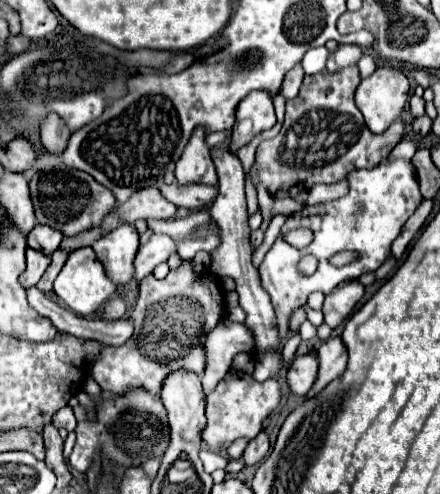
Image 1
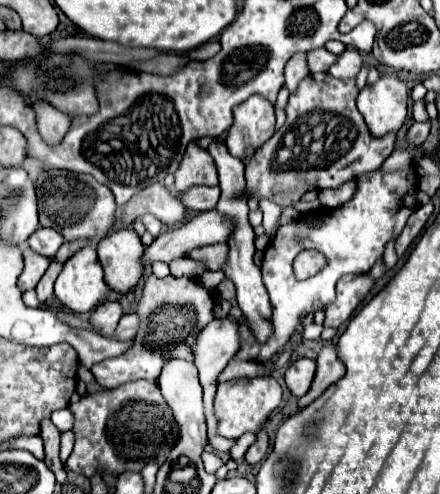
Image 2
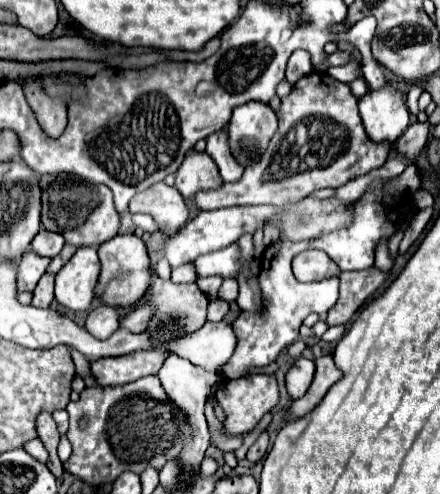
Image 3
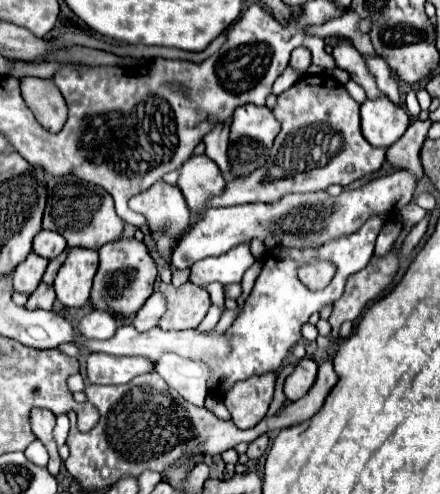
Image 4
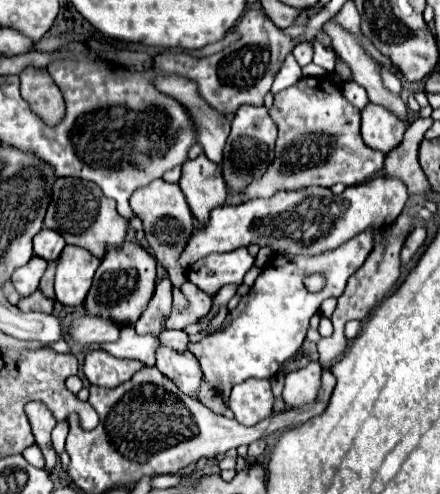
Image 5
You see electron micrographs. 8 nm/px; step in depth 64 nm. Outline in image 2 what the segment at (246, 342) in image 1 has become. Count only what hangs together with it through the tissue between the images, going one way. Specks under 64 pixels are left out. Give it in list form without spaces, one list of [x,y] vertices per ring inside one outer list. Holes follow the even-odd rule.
[[[212,320],[208,326],[204,326],[204,330],[200,330],[200,334],[196,336],[196,342],[192,346],[192,354],[194,354],[194,364],[200,370],[200,380],[203,387],[203,404],[204,414],[207,424],[207,436],[209,444],[218,452],[228,453],[236,440],[226,439],[216,433],[218,421],[214,418],[214,394],[216,394],[216,386],[212,386],[218,378],[218,374],[226,368],[226,364],[230,362],[230,358],[238,352],[240,348],[240,334],[238,334],[238,324],[234,320]]]

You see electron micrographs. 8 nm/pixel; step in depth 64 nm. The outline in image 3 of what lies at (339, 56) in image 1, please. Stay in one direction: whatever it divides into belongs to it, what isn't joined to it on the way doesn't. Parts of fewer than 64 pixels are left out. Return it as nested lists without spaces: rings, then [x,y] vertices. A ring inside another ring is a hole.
[[[350,60],[348,64],[344,66],[336,66],[336,68],[328,68],[328,74],[340,82],[350,82],[350,80],[356,80],[358,76],[358,62],[356,60]]]

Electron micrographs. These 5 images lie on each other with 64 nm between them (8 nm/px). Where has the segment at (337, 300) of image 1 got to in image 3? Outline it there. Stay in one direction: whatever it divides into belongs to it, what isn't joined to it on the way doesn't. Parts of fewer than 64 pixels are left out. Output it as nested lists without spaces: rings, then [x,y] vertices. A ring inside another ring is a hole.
[[[376,266],[360,270],[360,272],[344,272],[340,274],[340,298],[328,310],[328,326],[348,324],[358,308],[384,284],[388,272],[378,270]]]

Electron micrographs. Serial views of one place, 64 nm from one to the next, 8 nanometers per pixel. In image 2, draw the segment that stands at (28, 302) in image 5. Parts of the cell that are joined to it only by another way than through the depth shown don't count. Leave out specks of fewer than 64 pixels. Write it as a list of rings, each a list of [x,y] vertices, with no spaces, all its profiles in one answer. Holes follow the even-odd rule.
[[[52,262],[50,268],[46,270],[46,274],[40,278],[40,282],[38,282],[38,286],[36,286],[38,302],[46,304],[46,302],[52,298],[52,286],[54,286],[54,280],[56,280],[56,276],[60,274],[60,270],[62,270],[62,264]]]

